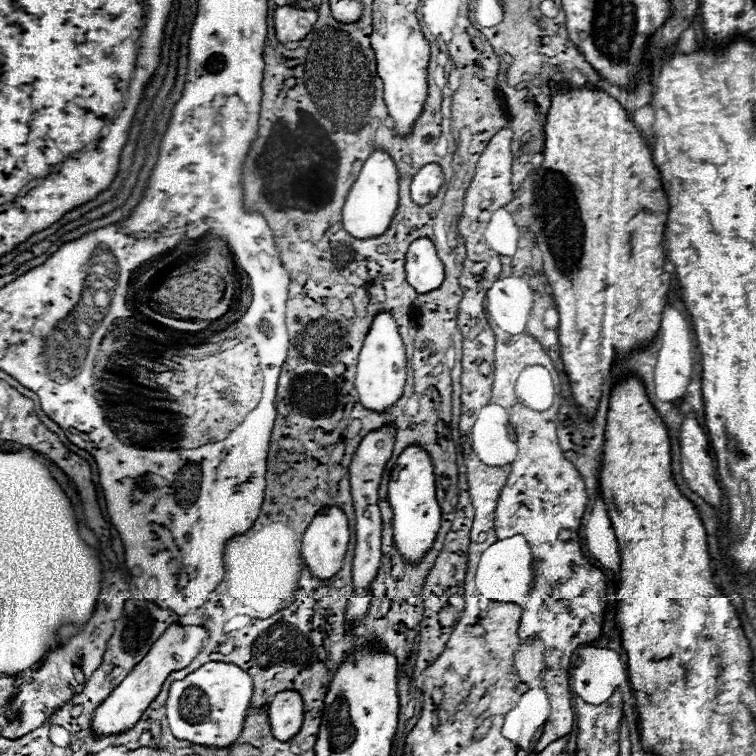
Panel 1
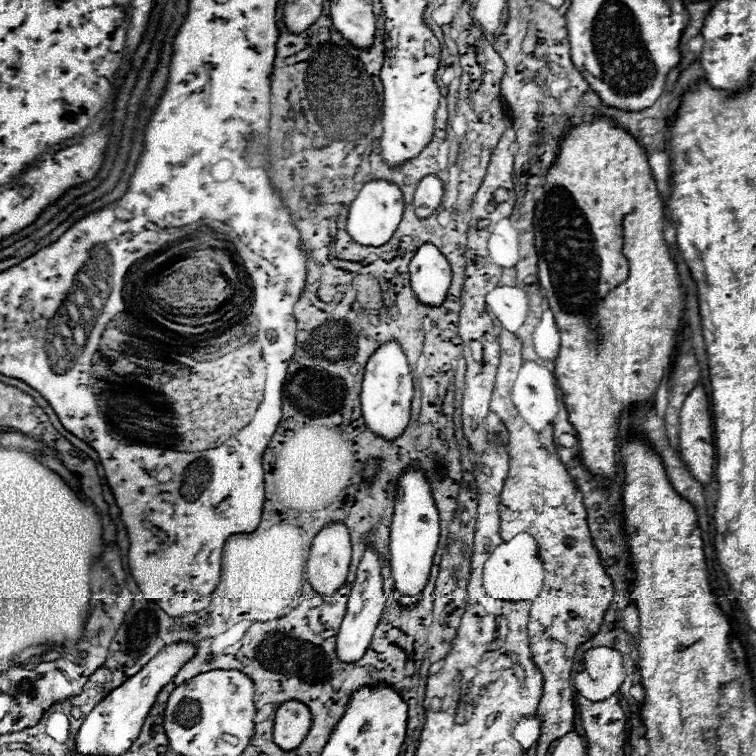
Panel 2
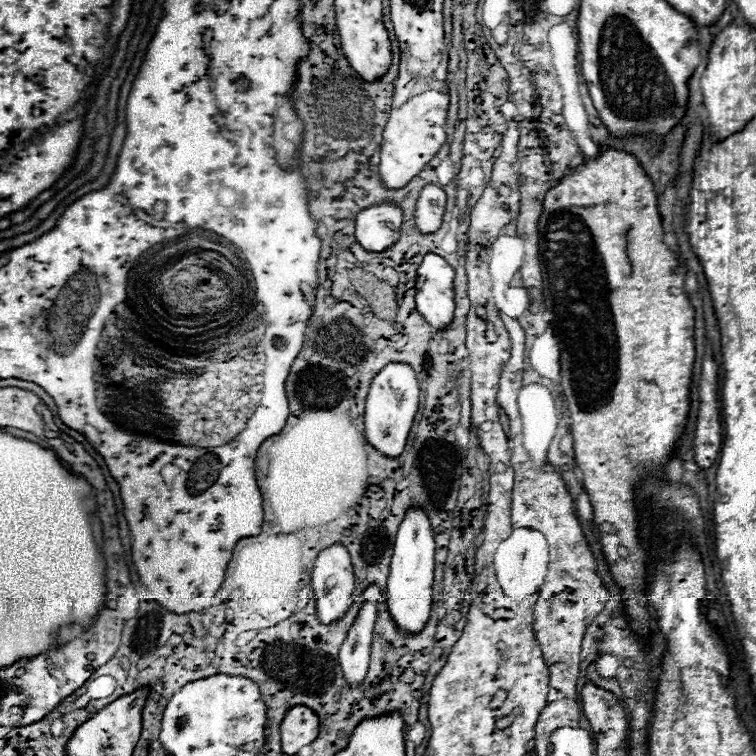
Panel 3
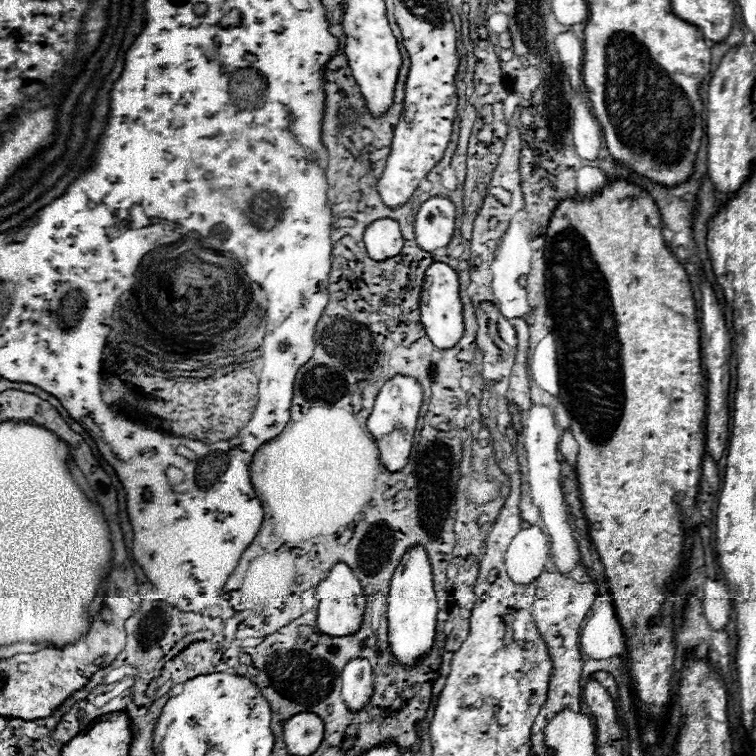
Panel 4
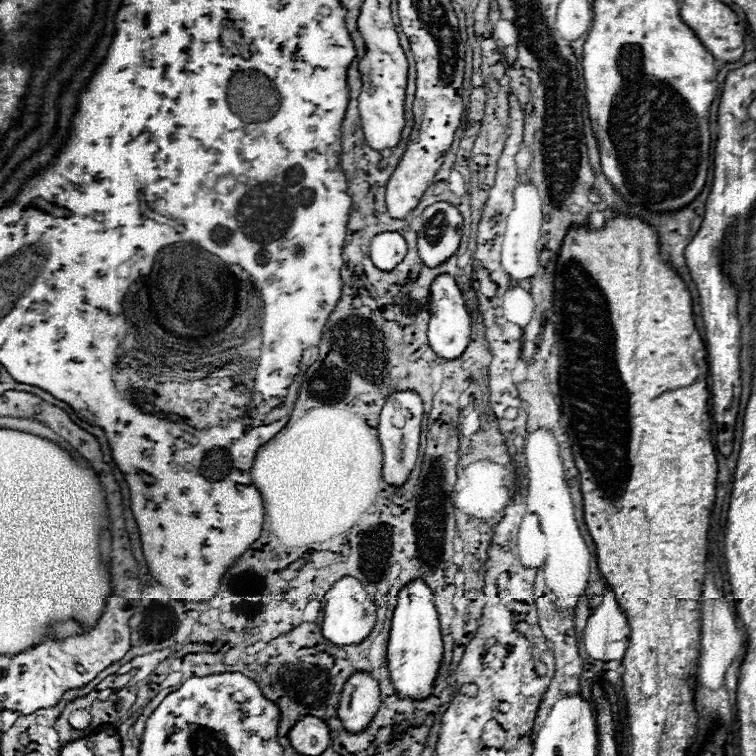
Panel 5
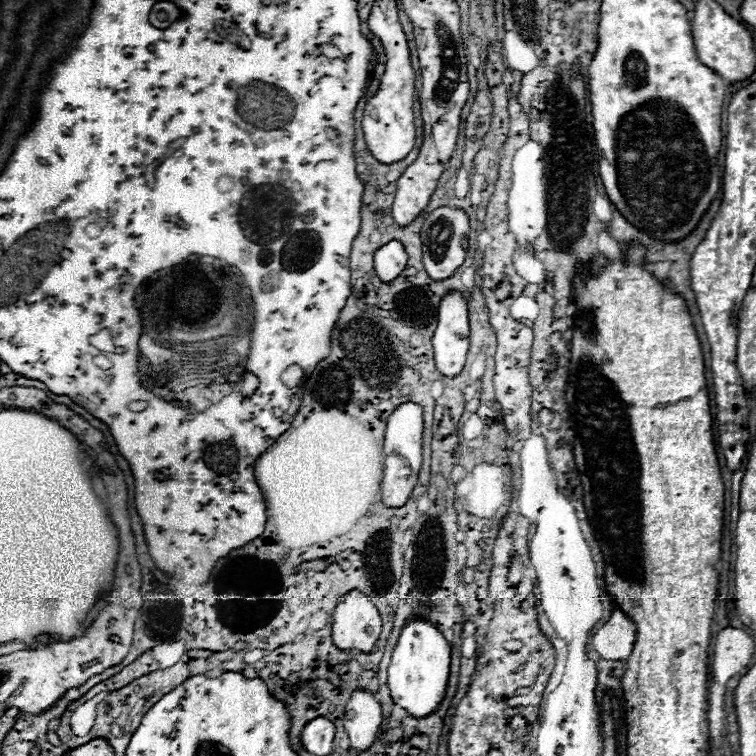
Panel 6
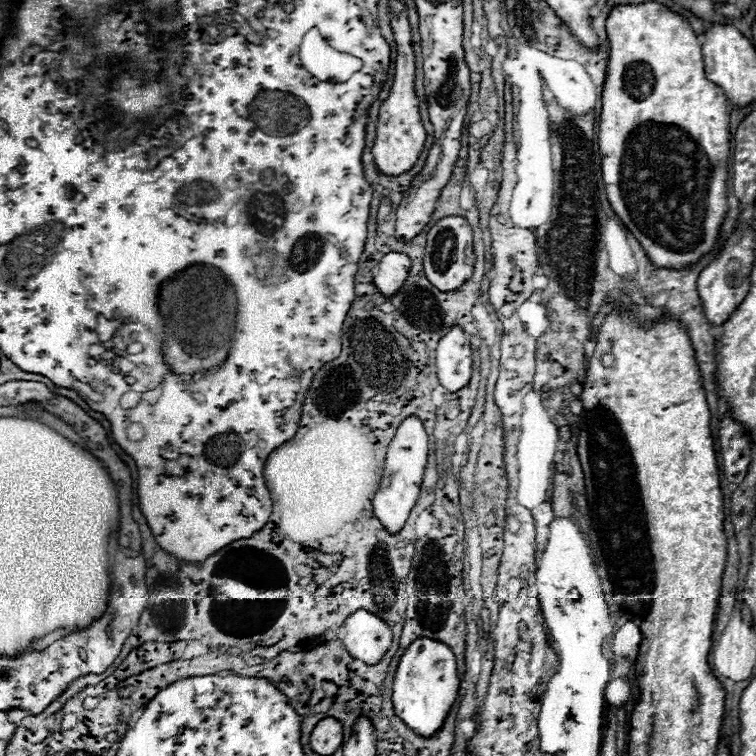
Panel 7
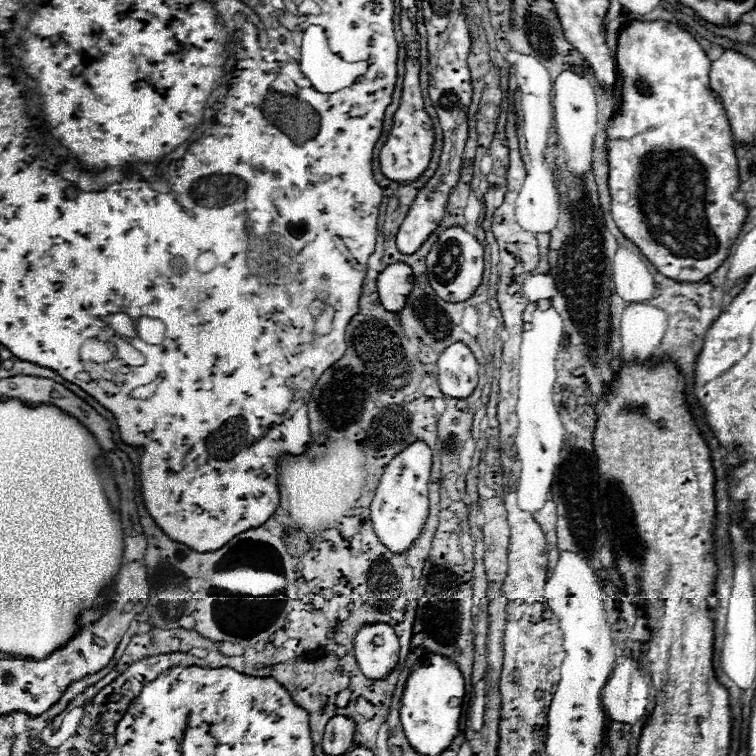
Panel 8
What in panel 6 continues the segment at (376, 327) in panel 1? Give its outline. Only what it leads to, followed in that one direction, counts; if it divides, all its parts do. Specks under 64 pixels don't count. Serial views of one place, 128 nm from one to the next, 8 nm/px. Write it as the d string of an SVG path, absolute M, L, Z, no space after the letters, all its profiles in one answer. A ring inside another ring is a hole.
M402 402L390 416L384 434L384 480L382 480L382 502L386 506L402 506L412 488L416 486L420 464L422 464L422 408L416 402Z

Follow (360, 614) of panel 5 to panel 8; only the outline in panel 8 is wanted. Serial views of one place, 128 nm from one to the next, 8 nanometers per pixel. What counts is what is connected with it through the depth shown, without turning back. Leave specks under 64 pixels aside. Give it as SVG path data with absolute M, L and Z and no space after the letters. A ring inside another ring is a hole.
M364 624L354 636L354 658L368 678L384 678L398 662L398 638L388 624Z

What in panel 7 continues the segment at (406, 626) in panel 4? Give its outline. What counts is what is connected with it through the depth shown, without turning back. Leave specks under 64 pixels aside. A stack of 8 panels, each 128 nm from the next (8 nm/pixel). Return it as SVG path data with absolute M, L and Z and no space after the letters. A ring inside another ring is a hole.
M416 638L402 654L394 680L392 680L392 704L396 714L412 728L416 734L430 736L434 734L448 710L452 708L460 688L460 678L456 670L456 658L452 650L438 640Z

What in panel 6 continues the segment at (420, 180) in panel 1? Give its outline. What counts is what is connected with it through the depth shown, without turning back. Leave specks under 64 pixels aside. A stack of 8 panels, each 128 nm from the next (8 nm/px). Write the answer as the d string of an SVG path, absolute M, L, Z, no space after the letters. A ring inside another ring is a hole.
M440 206L426 216L422 232L420 232L420 240L422 240L424 268L432 280L442 280L452 276L456 268L464 262L466 248L468 248L468 232L470 232L470 220L458 208Z

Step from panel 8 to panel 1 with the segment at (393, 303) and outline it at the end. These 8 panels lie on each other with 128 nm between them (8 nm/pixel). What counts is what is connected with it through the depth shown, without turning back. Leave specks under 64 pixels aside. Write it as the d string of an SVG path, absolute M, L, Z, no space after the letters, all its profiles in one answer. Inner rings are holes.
M372 150L366 162L362 164L362 170L352 184L348 198L342 208L342 222L348 234L354 238L372 238L380 236L388 226L398 208L398 170L394 160L384 150Z

